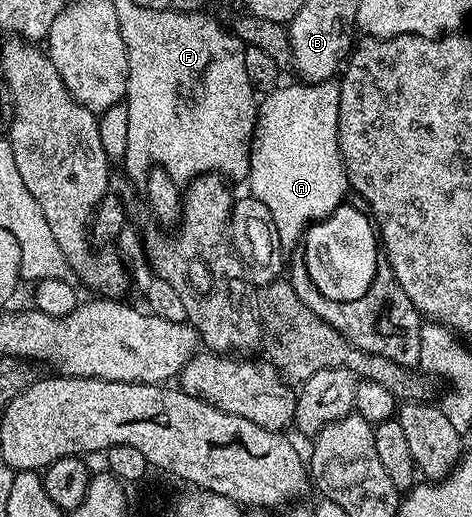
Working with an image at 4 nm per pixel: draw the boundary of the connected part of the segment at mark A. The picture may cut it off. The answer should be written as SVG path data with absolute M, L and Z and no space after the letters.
M330 80L328 82L307 84L295 83L296 85L280 85L273 91L267 92L259 102L258 121L255 124L254 142L251 144L250 174L252 183L250 185L251 196L264 202L268 211L272 214L273 224L276 225L277 237L283 248L290 249L294 242L301 240L305 230L314 222L325 219L331 215L337 207L343 204L344 195L349 192L346 170L343 165L342 154L339 153L338 125L339 125L339 82Z

